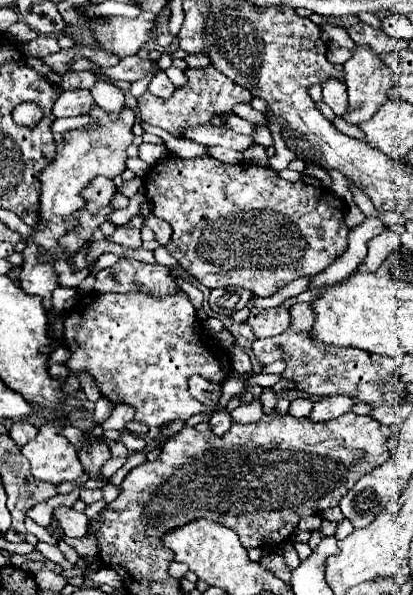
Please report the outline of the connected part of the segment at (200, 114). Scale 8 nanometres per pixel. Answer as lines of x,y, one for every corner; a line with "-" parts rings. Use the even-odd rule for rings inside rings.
208,65
206,69
186,69
186,75
188,75
188,85
176,89
176,93
168,101
152,95
150,91
146,91
142,97
138,97
140,119
166,129
168,133
178,133
182,127
188,127
188,125
210,123
212,117
232,111
234,103
240,103
240,101
250,103
252,101
252,95
248,91
244,91
232,79
224,77
212,65

